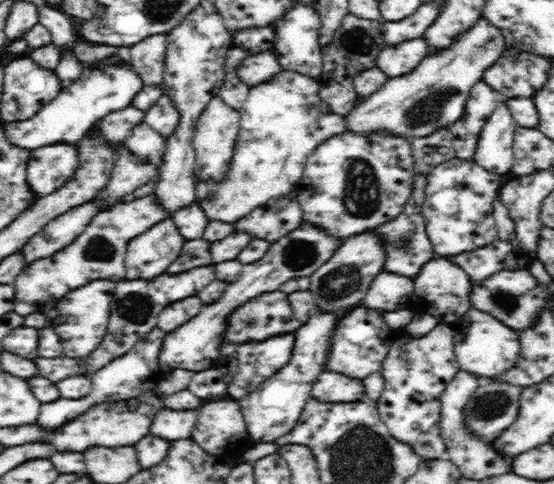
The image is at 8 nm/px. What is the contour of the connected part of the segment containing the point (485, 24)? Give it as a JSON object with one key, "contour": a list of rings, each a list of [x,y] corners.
{"contour":[[[482,17],[464,35],[457,36],[450,48],[429,53],[411,72],[390,78],[377,92],[365,98],[364,103],[357,103],[345,116],[348,120],[345,131],[384,132],[411,140],[447,127],[465,114],[471,89],[482,80],[485,69],[511,51],[501,30]]]}

